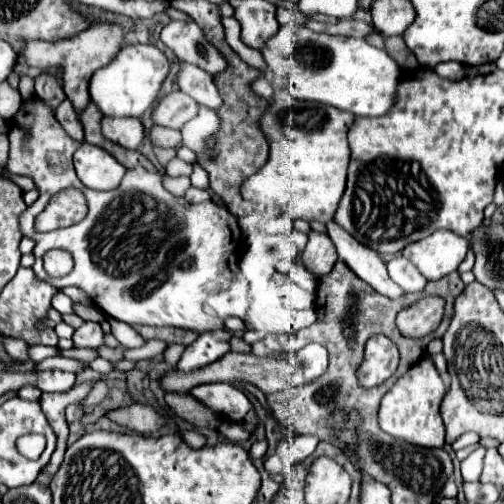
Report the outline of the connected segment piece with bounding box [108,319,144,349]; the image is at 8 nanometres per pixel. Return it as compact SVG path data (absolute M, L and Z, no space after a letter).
M108 319L108 321L110 321L110 325L112 325L112 335L120 341L122 347L134 349L134 347L142 347L142 345L144 345L142 335L140 335L134 327L130 327L130 325L126 325L126 323L120 323L120 321L116 321L116 319Z

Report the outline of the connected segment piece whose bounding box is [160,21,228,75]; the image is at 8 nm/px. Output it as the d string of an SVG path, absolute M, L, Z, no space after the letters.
M170 21L162 29L160 39L176 53L180 61L196 65L210 75L218 75L228 67L224 55L206 39L202 27L194 21Z

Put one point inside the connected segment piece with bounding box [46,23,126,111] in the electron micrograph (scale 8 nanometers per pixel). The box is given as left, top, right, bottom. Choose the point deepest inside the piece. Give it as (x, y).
(79, 56)

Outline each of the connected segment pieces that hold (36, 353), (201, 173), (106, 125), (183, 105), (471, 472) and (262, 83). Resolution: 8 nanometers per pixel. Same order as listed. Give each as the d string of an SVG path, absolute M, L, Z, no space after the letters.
M36 345L36 347L30 347L30 349L28 349L28 357L30 357L34 363L38 363L38 361L42 361L42 359L46 359L46 357L54 357L54 355L56 355L56 349L44 347L44 345Z
M198 163L194 165L194 173L190 175L192 185L198 189L208 189L208 171L204 171Z
M104 117L102 119L102 133L106 139L126 147L126 149L138 149L144 141L144 127L140 119L114 119Z
M176 89L158 103L158 107L152 111L152 119L156 125L182 129L184 123L188 123L192 117L198 115L198 109L200 109L200 103L196 103L196 99Z
M476 449L462 461L462 477L464 477L464 481L478 481L480 473L482 473L484 451L486 449Z
M263 78L257 79L251 85L251 89L260 97L271 99L273 97L273 88Z

